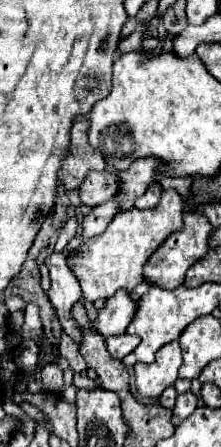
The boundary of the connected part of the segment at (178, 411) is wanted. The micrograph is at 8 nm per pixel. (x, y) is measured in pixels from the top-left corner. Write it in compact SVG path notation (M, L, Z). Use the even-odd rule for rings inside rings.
M191 391L177 395L177 403L173 407L173 415L177 419L187 419L195 409L197 409L197 397Z

